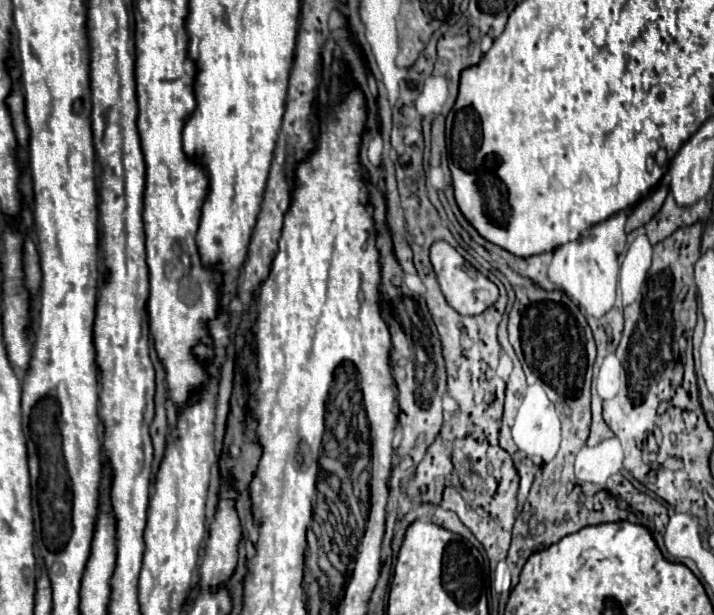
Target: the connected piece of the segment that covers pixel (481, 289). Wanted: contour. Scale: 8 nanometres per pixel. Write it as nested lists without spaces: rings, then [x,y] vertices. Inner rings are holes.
[[[436,241],[430,247],[430,263],[434,267],[434,273],[438,277],[440,289],[444,293],[446,303],[458,311],[460,315],[478,315],[482,311],[486,311],[496,299],[498,299],[498,287],[484,277],[480,271],[476,271],[452,245],[448,245],[446,241]]]

